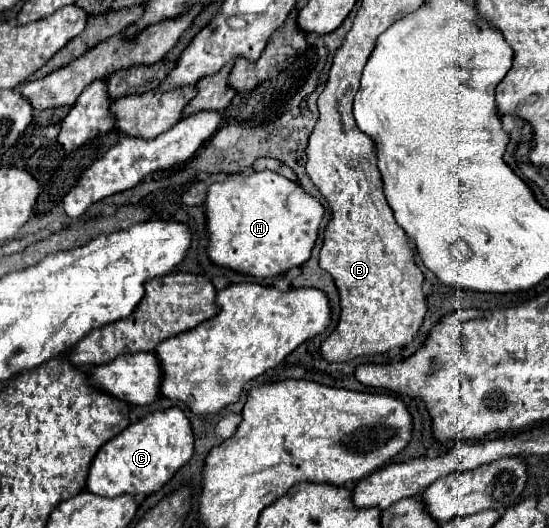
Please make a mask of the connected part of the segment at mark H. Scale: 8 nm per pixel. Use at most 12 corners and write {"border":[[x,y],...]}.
{"border":[[275,171],[213,183],[213,263],[275,277],[311,257],[325,209]]}

